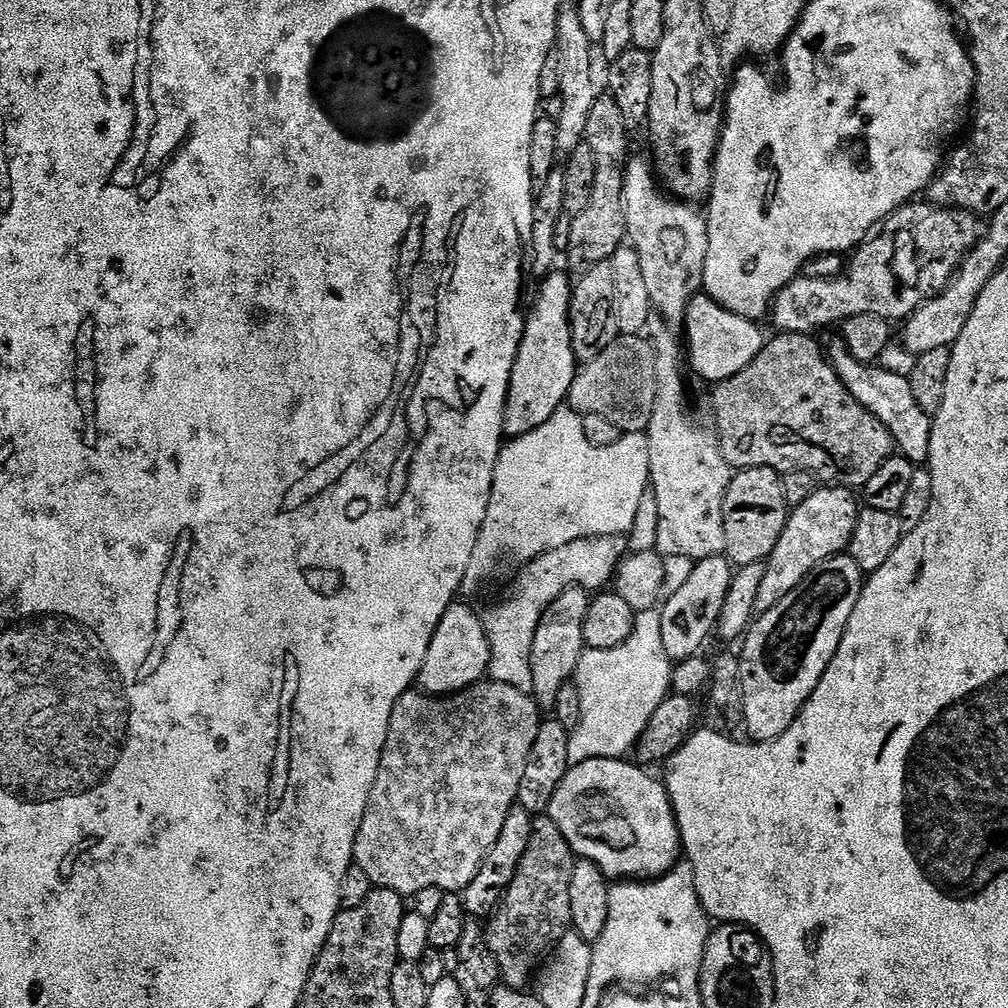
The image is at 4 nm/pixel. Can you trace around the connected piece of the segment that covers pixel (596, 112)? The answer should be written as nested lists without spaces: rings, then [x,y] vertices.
[[[610,94],[597,95],[594,106],[590,109],[590,119],[586,122],[584,143],[590,146],[594,154],[594,194],[590,198],[590,206],[582,210],[572,221],[572,229],[568,232],[568,260],[577,264],[580,270],[592,268],[598,262],[611,260],[614,253],[625,243],[628,227],[624,213],[624,172],[628,168],[630,151],[628,152],[630,134],[626,130],[626,122],[622,122],[622,110],[618,110],[618,102]]]

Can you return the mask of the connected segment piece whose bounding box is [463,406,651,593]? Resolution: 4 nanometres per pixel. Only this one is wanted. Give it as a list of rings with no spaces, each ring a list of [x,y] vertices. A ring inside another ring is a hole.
[[[571,406],[559,408],[554,415],[546,418],[538,430],[530,430],[530,434],[511,437],[500,449],[500,457],[494,470],[494,482],[490,494],[490,506],[486,506],[486,518],[482,522],[482,530],[478,534],[478,542],[474,546],[474,554],[470,554],[470,566],[466,566],[463,591],[476,592],[480,584],[484,584],[507,560],[520,560],[527,562],[543,552],[558,550],[558,546],[566,546],[566,542],[578,542],[578,538],[594,538],[595,536],[622,536],[628,534],[634,526],[637,517],[638,506],[641,503],[642,494],[650,489],[650,442],[644,434],[624,434],[614,446],[594,446],[590,438],[586,438],[584,429],[584,417],[575,412]]]

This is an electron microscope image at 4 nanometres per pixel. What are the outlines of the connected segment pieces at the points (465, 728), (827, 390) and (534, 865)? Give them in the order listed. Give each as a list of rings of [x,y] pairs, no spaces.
[[[485,678],[478,684],[471,684],[469,688],[463,688],[451,696],[430,696],[423,690],[404,692],[392,711],[386,746],[382,750],[370,802],[366,806],[366,814],[362,818],[362,826],[358,830],[354,846],[354,862],[362,866],[362,870],[366,870],[366,878],[370,878],[372,885],[389,888],[405,898],[415,897],[416,892],[426,890],[426,886],[440,888],[444,893],[463,893],[464,889],[470,886],[470,882],[474,882],[474,874],[478,874],[494,842],[498,842],[498,834],[502,834],[502,826],[506,826],[506,814],[510,814],[510,810],[517,807],[518,786],[522,786],[522,774],[526,770],[530,750],[534,750],[534,738],[538,738],[541,723],[542,709],[529,693],[514,690],[514,686],[506,686],[491,678]]]
[[[782,332],[765,343],[764,348],[756,355],[754,362],[746,366],[738,374],[719,381],[715,385],[716,393],[712,396],[712,412],[716,415],[714,429],[719,440],[726,463],[733,469],[773,468],[783,473],[784,436],[796,435],[821,448],[836,463],[840,476],[847,487],[856,490],[870,482],[874,474],[887,460],[893,459],[894,441],[890,430],[870,410],[862,406],[846,390],[846,386],[838,378],[836,367],[831,359],[820,349],[817,337],[803,332]]]
[[[547,814],[537,815],[532,822],[530,846],[526,846],[526,854],[522,856],[522,862],[518,862],[514,882],[510,882],[506,894],[500,899],[500,905],[486,924],[490,952],[494,958],[498,958],[500,979],[509,989],[527,989],[542,961],[572,928],[570,874],[574,874],[576,862],[577,857],[566,842],[562,830],[558,830],[558,826]]]

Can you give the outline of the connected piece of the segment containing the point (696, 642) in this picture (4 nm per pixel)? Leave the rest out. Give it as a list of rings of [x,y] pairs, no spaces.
[[[723,555],[697,560],[693,563],[690,578],[686,578],[686,582],[682,582],[682,586],[678,586],[663,601],[660,612],[662,644],[669,660],[679,662],[703,649],[700,647],[707,642],[708,635],[713,635],[716,623],[720,621],[733,571],[733,565]]]

